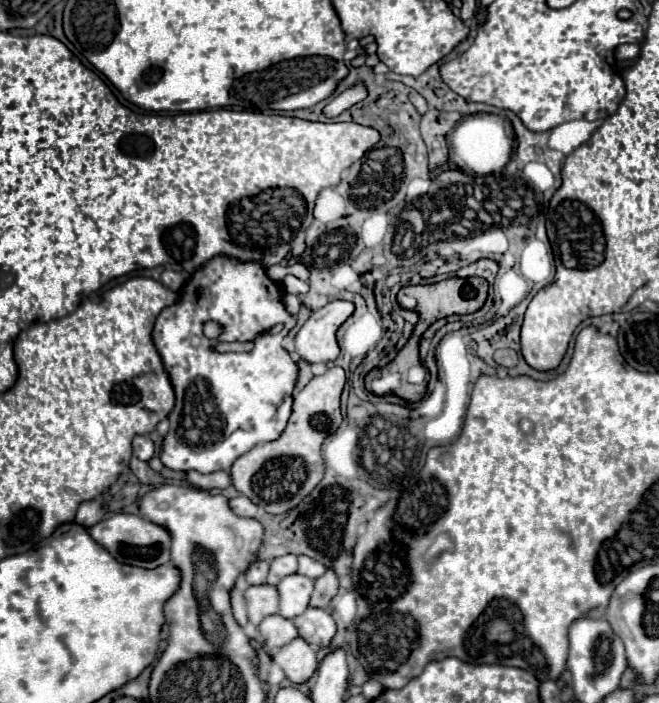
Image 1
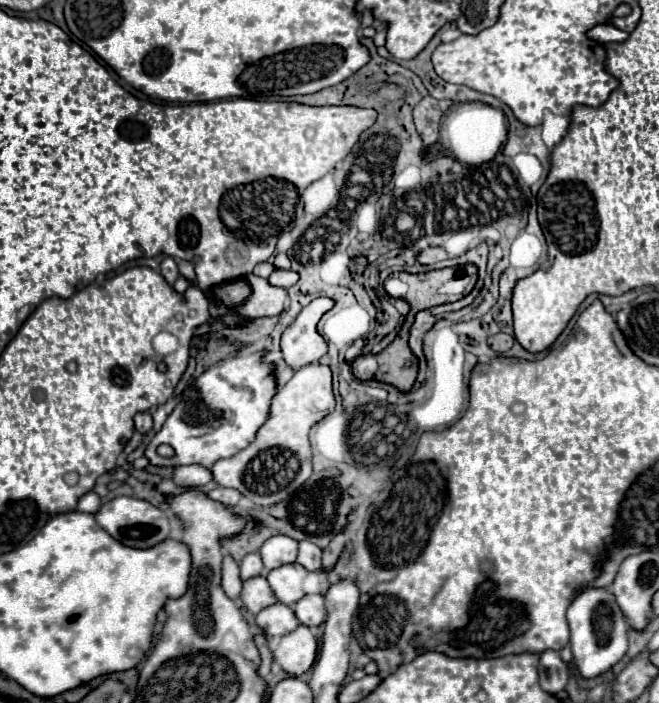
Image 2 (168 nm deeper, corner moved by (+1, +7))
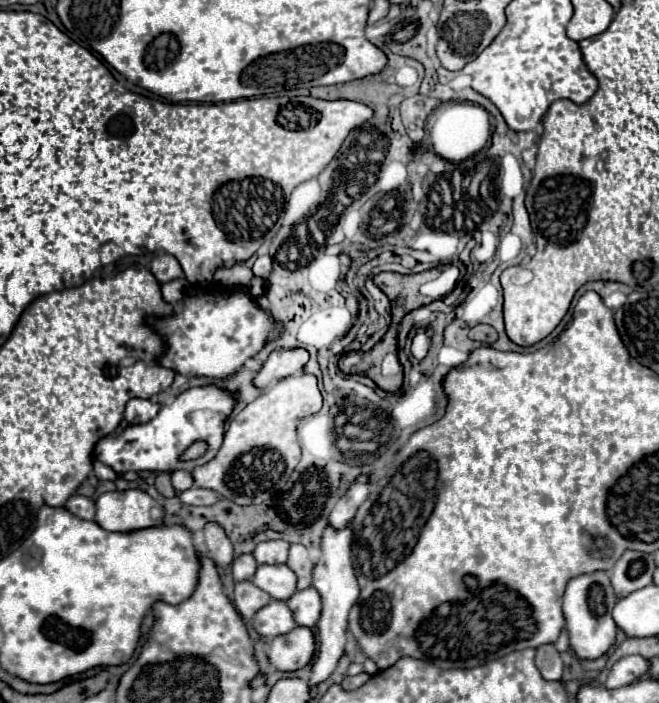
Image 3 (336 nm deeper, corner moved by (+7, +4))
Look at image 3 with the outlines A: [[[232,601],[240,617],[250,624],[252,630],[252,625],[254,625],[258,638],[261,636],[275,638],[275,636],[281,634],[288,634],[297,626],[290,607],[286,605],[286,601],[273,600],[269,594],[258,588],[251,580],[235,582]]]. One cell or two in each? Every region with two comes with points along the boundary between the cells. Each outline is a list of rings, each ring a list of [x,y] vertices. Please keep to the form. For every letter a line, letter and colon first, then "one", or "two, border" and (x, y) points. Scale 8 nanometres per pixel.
A: two, border (272, 599), (259, 610), (249, 622)

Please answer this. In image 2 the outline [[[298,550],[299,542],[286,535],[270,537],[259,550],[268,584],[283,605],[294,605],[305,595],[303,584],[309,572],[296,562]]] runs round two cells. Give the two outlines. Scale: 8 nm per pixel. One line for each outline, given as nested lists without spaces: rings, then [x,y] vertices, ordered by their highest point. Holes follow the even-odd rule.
[[[286,535],[270,537],[259,550],[265,572],[296,562],[298,550],[299,542],[286,537]]]
[[[294,562],[267,572],[266,579],[268,579],[268,584],[278,598],[278,602],[291,606],[304,597],[305,588],[303,584],[307,575],[309,575],[309,572],[305,567],[300,566],[298,562]]]

